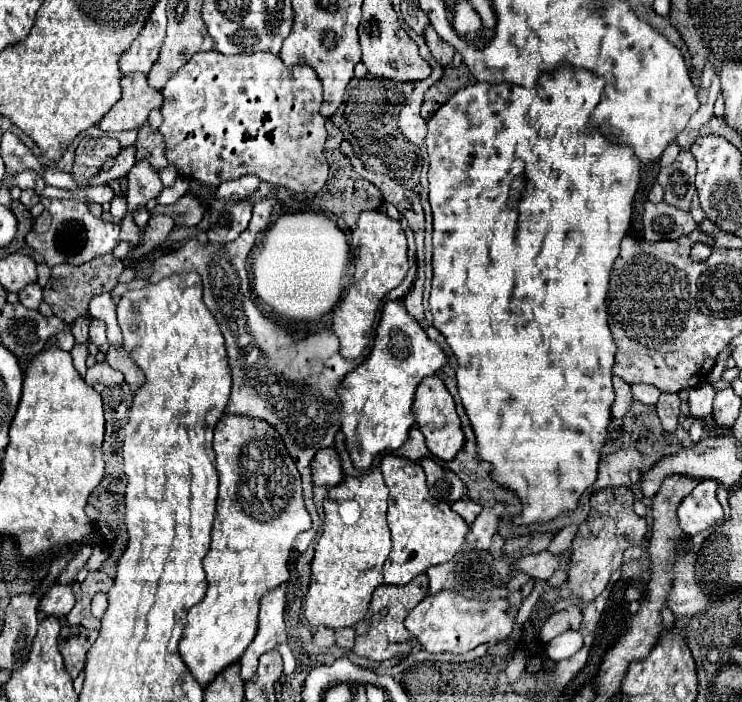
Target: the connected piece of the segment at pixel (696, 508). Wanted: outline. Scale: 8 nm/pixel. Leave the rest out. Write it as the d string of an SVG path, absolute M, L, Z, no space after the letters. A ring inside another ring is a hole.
M703 479L691 491L691 495L687 495L681 501L677 515L679 515L679 525L687 537L703 533L711 525L723 521L723 507L719 505L715 491L717 491L717 481ZM689 503L695 503L695 505L689 505Z

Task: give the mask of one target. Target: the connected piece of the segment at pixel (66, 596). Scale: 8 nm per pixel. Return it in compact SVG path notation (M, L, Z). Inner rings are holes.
M55 583L41 599L39 603L39 609L49 615L49 617L65 617L75 605L75 595L73 595L73 589L71 585L61 585L61 583Z

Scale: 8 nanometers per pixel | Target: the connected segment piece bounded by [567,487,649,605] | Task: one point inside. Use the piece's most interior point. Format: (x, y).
(612, 526)

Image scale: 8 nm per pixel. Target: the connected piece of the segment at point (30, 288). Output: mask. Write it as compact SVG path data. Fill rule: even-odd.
M37 283L27 285L27 287L19 293L19 299L21 299L21 303L23 303L25 307L29 307L29 309L37 309L39 303L41 303L41 287L39 287Z

